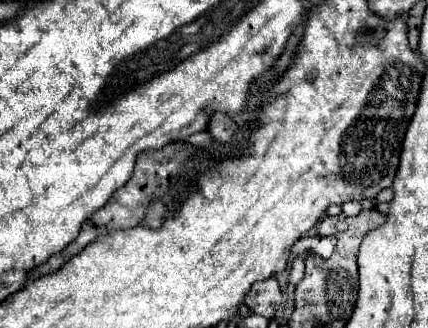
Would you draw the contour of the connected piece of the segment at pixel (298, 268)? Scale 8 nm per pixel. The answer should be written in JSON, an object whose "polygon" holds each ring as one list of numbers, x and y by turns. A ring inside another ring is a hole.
{"polygon":[[308,250,306,252,304,252,303,254,297,256,292,263,292,267,291,267,291,272,289,275,289,282,296,285,297,283,299,283,303,277,304,277,304,273,305,273,305,259,308,255]]}

